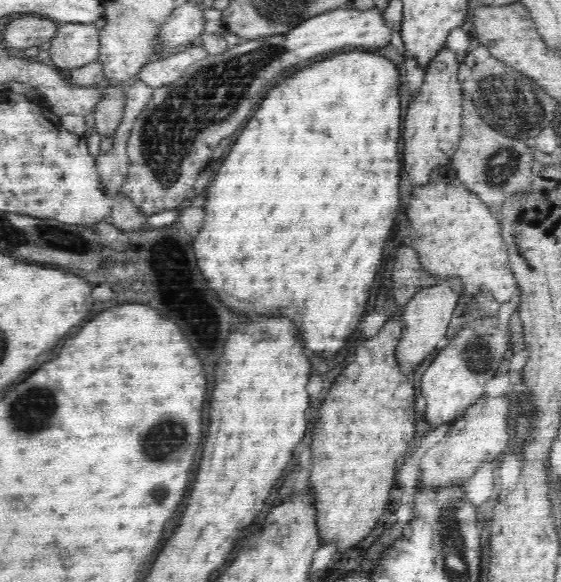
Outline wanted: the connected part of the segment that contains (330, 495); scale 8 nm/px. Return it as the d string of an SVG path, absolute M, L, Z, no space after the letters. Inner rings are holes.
M392 317L380 329L380 333L358 347L354 355L354 363L350 363L342 375L336 379L332 389L326 395L326 401L320 409L320 419L314 427L312 435L312 485L318 487L318 507L322 507L322 515L318 515L318 527L322 527L322 545L336 541L338 551L346 551L366 539L370 531L376 527L388 505L388 493L394 485L398 459L408 451L408 443L414 439L414 387L400 373L396 363L396 345L402 335L403 319Z

